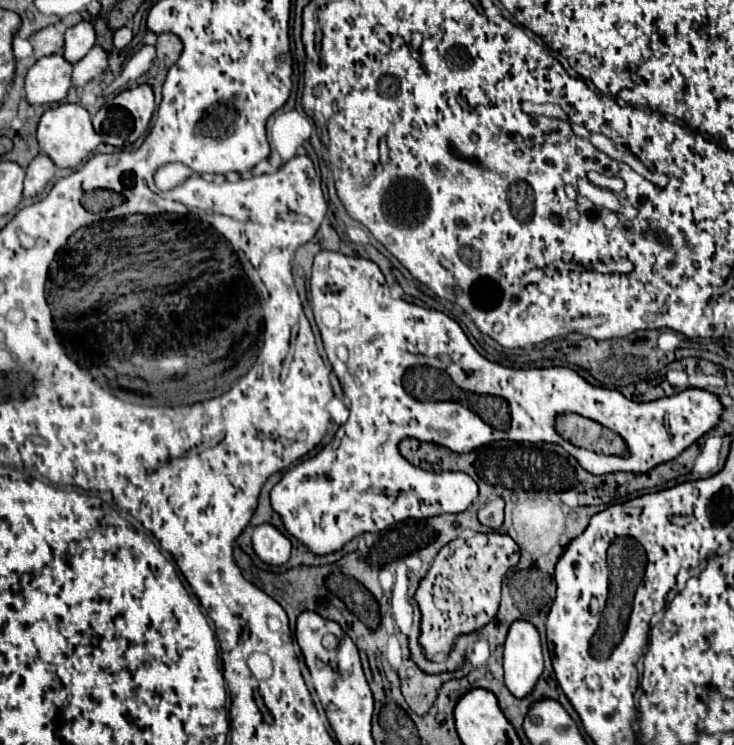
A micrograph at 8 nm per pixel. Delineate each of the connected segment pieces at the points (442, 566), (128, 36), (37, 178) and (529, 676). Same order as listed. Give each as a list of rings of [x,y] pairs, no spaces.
[[[502,532],[476,534],[470,540],[456,538],[436,554],[414,594],[422,612],[418,642],[428,660],[434,660],[440,652],[450,654],[458,636],[472,634],[496,618],[502,578],[518,560],[518,544]]]
[[[124,26],[124,28],[114,32],[114,48],[116,50],[126,48],[130,44],[130,40],[132,40],[132,28],[130,26]]]
[[[38,154],[26,168],[26,178],[24,178],[24,196],[32,198],[36,194],[40,194],[46,184],[52,180],[56,172],[54,162],[50,162],[50,158],[46,158],[44,154]]]
[[[516,620],[504,644],[506,686],[512,696],[526,698],[534,690],[542,670],[544,658],[538,630],[526,620]]]

